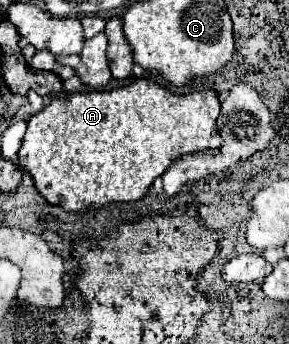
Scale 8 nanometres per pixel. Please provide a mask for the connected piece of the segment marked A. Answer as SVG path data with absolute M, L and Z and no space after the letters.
M137 79L113 91L89 91L53 97L49 105L27 123L23 145L17 153L19 169L35 181L37 191L51 203L65 211L81 213L85 209L99 209L107 203L139 201L147 195L151 183L169 169L169 165L187 153L215 149L221 145L221 135L215 125L219 117L219 101L215 91L203 89L189 95L173 95L155 81Z

